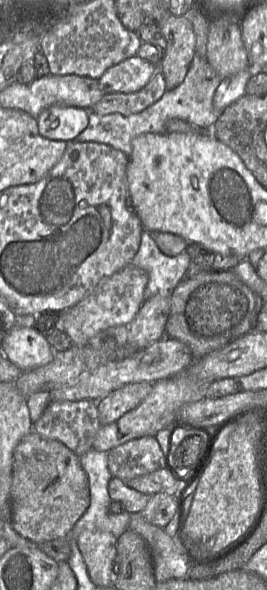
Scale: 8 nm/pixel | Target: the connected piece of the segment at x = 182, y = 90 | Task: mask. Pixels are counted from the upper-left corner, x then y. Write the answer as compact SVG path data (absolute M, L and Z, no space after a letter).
M196 52L184 81L176 88L166 90L157 102L140 113L130 115L120 113L98 115L89 111L87 127L72 142L102 143L129 156L134 138L147 133L165 133L166 124L172 119L194 123L202 128L213 128L220 116L214 108L213 98L221 81L222 78L207 58Z

